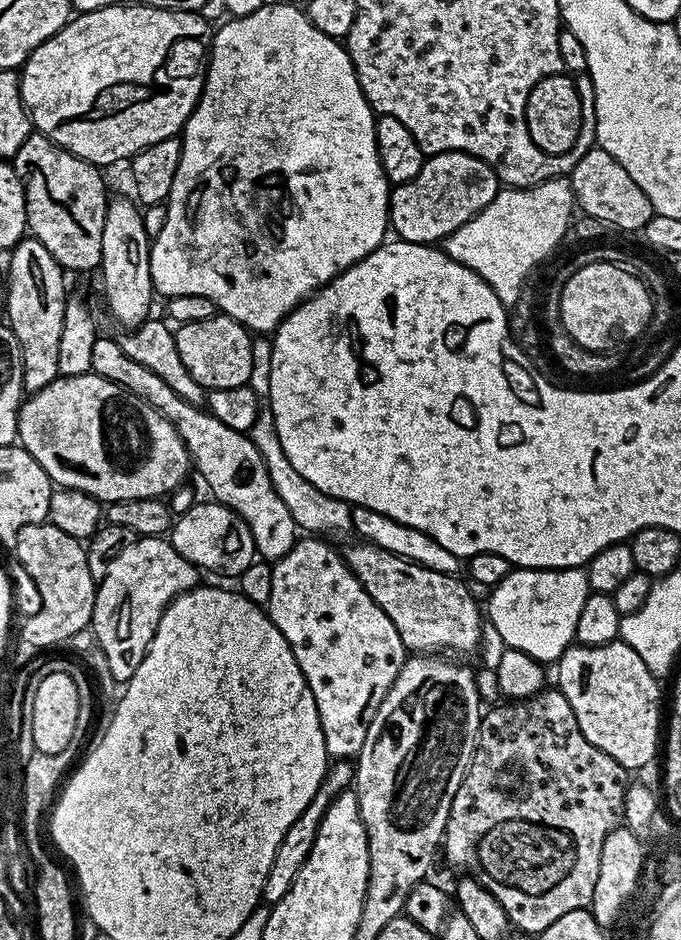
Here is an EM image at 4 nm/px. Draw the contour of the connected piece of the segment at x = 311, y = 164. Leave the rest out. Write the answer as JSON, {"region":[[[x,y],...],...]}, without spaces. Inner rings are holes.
{"region":[[[266,2],[258,10],[254,10],[254,14],[246,14],[245,16],[233,16],[225,19],[219,25],[220,29],[215,29],[210,45],[210,55],[208,57],[208,70],[204,74],[204,93],[200,95],[200,100],[196,104],[196,109],[190,114],[190,118],[184,124],[182,129],[182,158],[178,162],[178,174],[174,174],[174,186],[170,186],[170,194],[166,201],[168,213],[166,214],[166,222],[162,226],[162,230],[151,241],[150,260],[150,278],[157,293],[160,292],[164,298],[174,296],[201,296],[209,299],[223,315],[234,318],[238,323],[244,325],[245,328],[256,334],[272,334],[275,333],[276,327],[280,325],[288,313],[293,312],[302,301],[308,299],[313,292],[317,291],[321,286],[332,283],[335,276],[339,276],[351,266],[358,263],[362,258],[366,258],[380,244],[385,243],[386,237],[390,232],[388,223],[388,197],[390,195],[390,185],[388,179],[384,177],[382,170],[382,162],[378,158],[378,146],[376,145],[376,122],[377,117],[369,106],[368,100],[362,94],[362,86],[356,77],[356,71],[352,65],[352,60],[348,57],[347,47],[341,41],[330,38],[326,34],[322,34],[322,30],[318,30],[314,26],[314,22],[310,22],[307,11],[303,7],[295,8],[292,4],[272,4]]]}

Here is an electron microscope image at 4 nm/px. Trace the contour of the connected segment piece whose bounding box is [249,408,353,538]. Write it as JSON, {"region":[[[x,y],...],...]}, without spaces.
{"region":[[[264,408],[255,424],[249,432],[249,436],[262,454],[263,461],[266,462],[266,470],[270,476],[270,482],[274,485],[275,493],[278,494],[282,502],[285,502],[286,508],[294,518],[297,529],[306,531],[308,534],[315,534],[320,538],[333,538],[332,536],[344,536],[347,532],[353,531],[352,509],[353,507],[342,499],[334,499],[332,495],[326,495],[318,490],[316,486],[307,482],[298,474],[298,470],[291,465],[290,460],[286,458],[285,451],[282,450],[281,439],[278,438],[277,426],[274,422],[271,409]]]}

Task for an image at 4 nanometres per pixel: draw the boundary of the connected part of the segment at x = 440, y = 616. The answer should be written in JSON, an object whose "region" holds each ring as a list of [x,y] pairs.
{"region":[[[355,542],[348,549],[343,549],[344,561],[356,575],[358,582],[374,598],[374,602],[394,622],[398,630],[398,638],[402,638],[405,649],[412,654],[456,654],[452,652],[472,652],[480,644],[480,620],[482,624],[482,608],[476,605],[472,597],[473,589],[463,584],[456,574],[442,574],[438,570],[430,570],[426,566],[416,564],[412,560],[402,558],[398,554],[390,554],[390,550],[382,550],[382,546],[374,546],[367,542]]]}

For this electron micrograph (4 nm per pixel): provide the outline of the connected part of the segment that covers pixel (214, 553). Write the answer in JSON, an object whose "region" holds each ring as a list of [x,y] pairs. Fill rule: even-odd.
{"region":[[[207,502],[208,504],[196,504],[188,508],[180,517],[175,517],[170,528],[170,539],[174,550],[182,554],[197,569],[208,572],[225,572],[232,578],[239,577],[246,566],[257,559],[254,546],[254,534],[250,534],[250,526],[234,510],[230,510],[224,504]]]}

